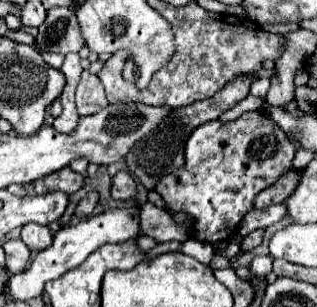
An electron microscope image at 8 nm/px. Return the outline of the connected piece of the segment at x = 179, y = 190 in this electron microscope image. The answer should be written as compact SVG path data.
M262 111L244 113L230 123L210 121L192 131L184 149L184 167L168 173L156 185L156 191L164 197L170 209L184 211L192 217L192 235L196 239L206 243L218 243L222 239L236 235L240 221L252 209L256 195L274 185L286 171L292 169L294 155L296 147L290 143L288 135L274 123L270 115L264 115Z

